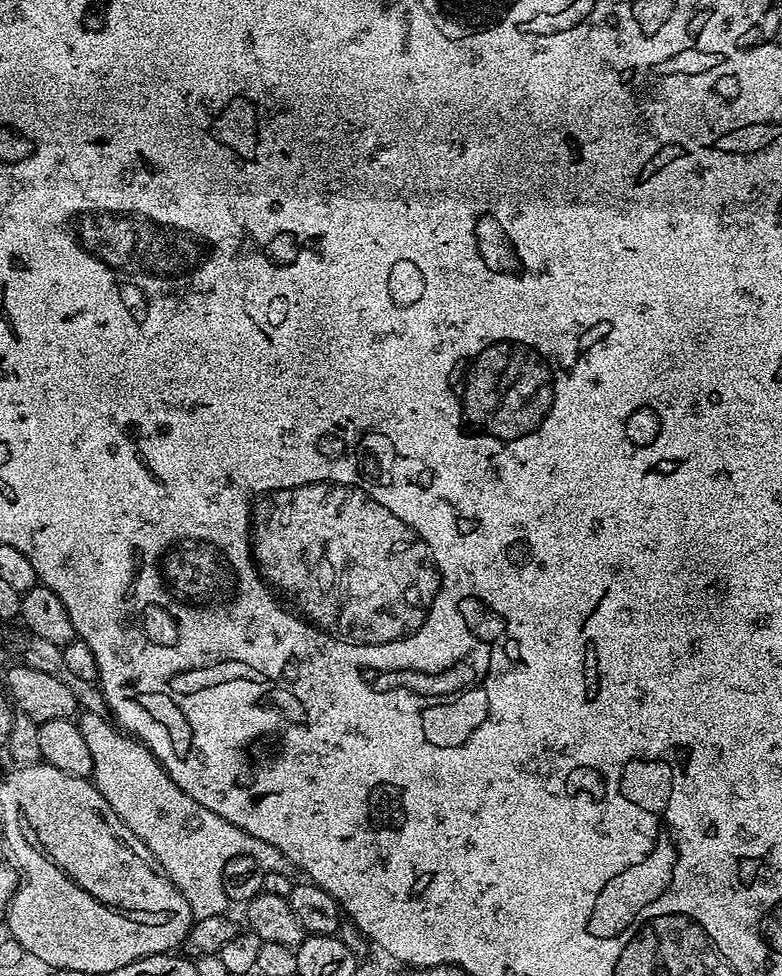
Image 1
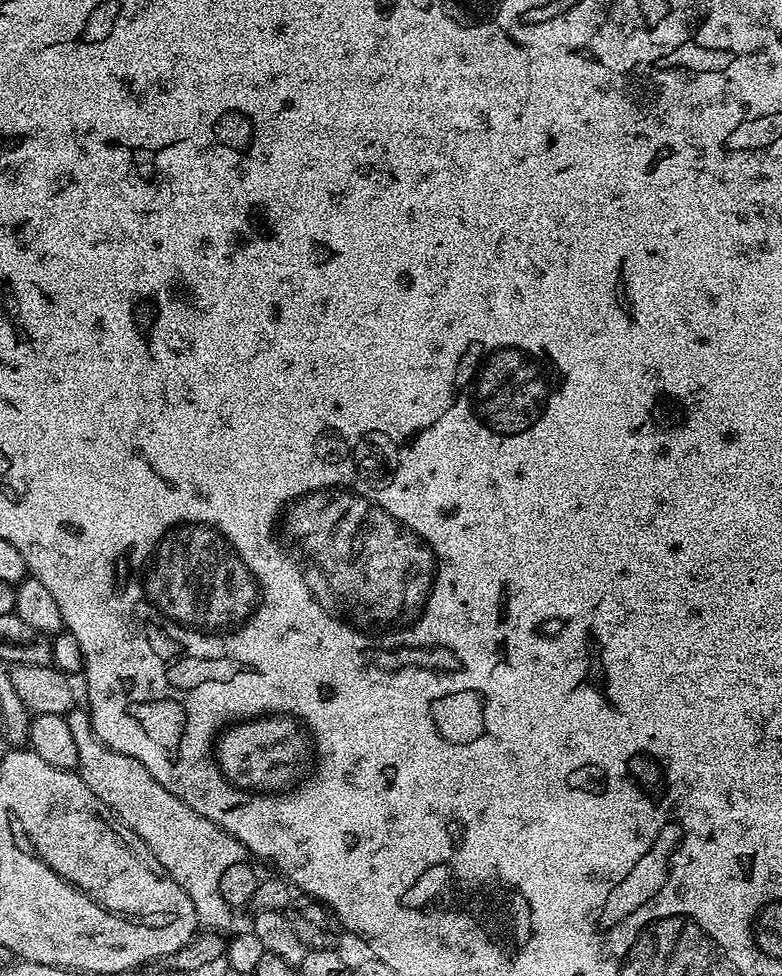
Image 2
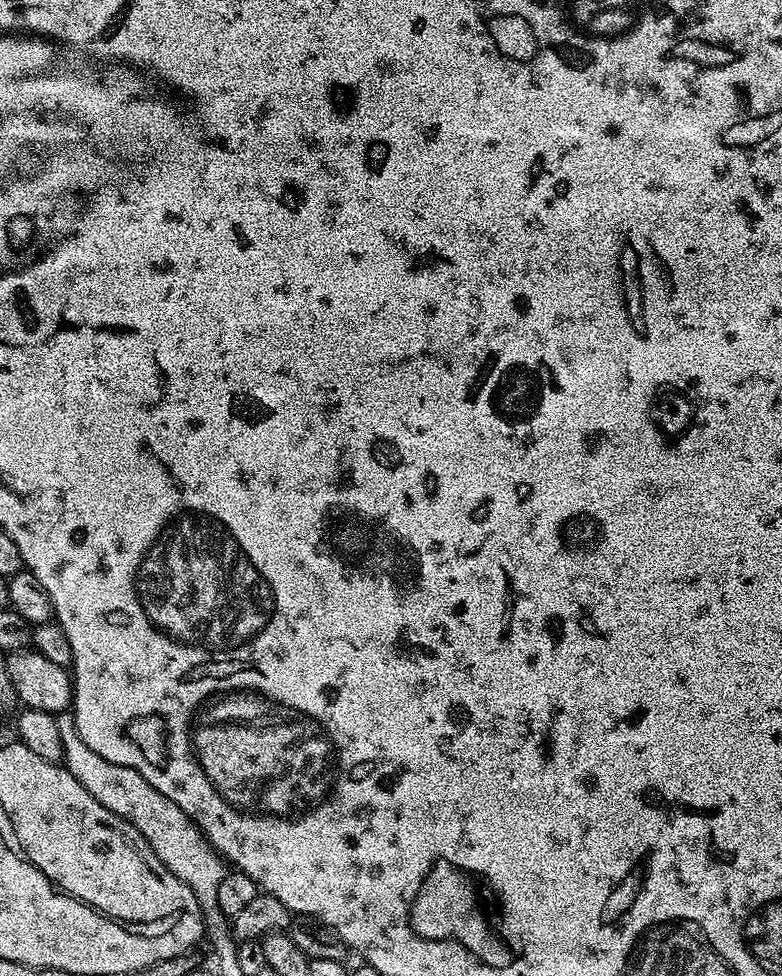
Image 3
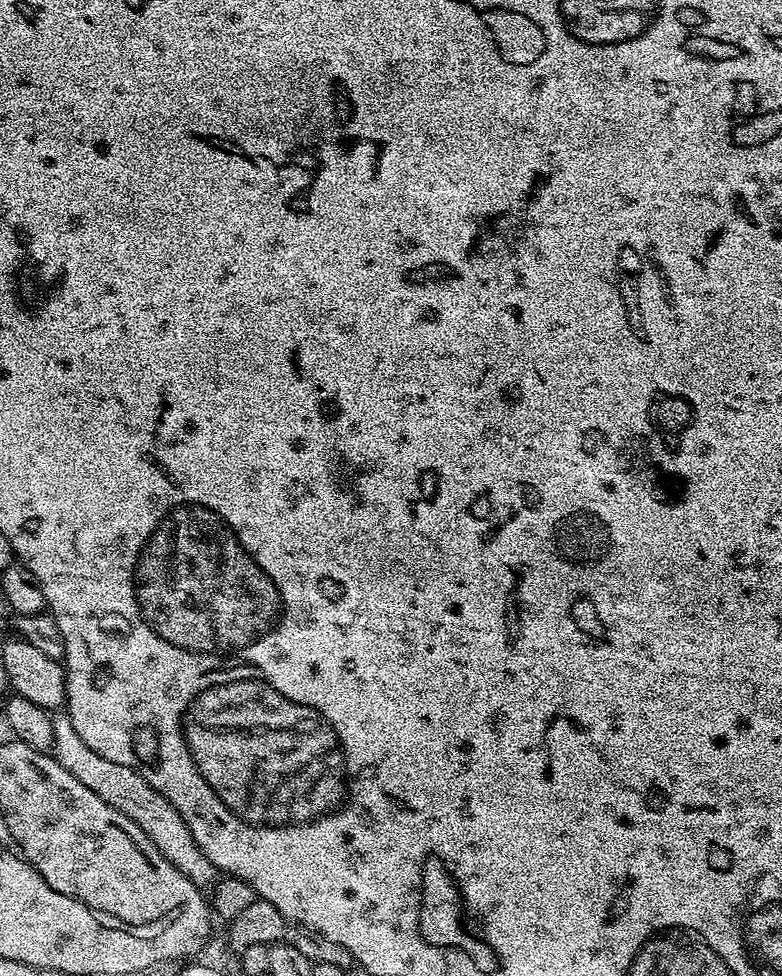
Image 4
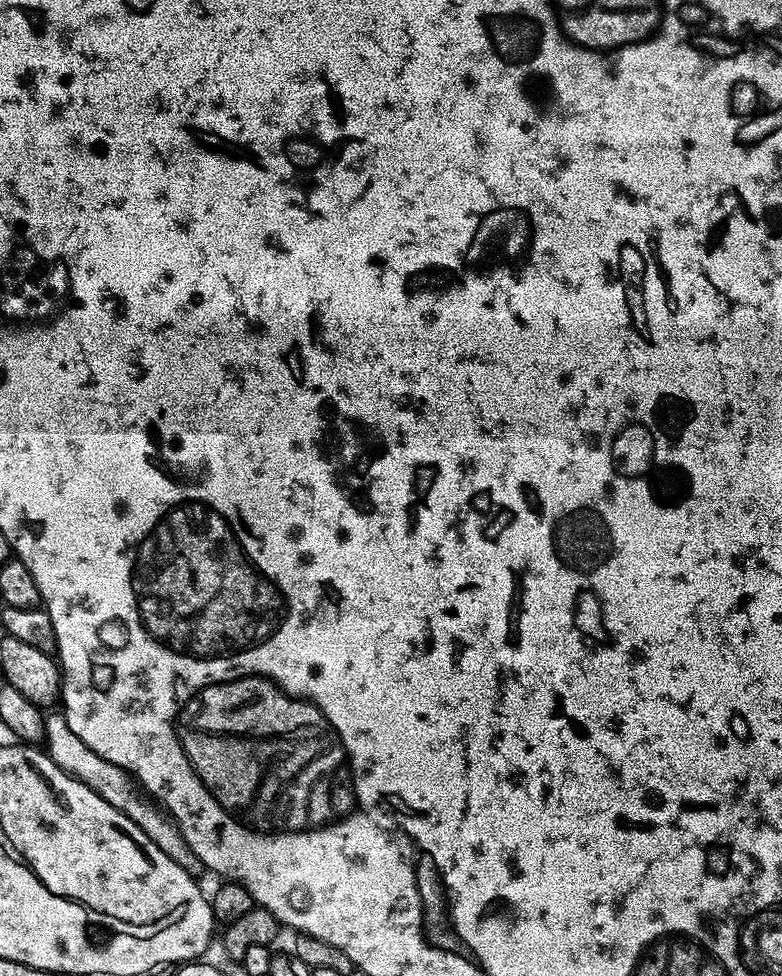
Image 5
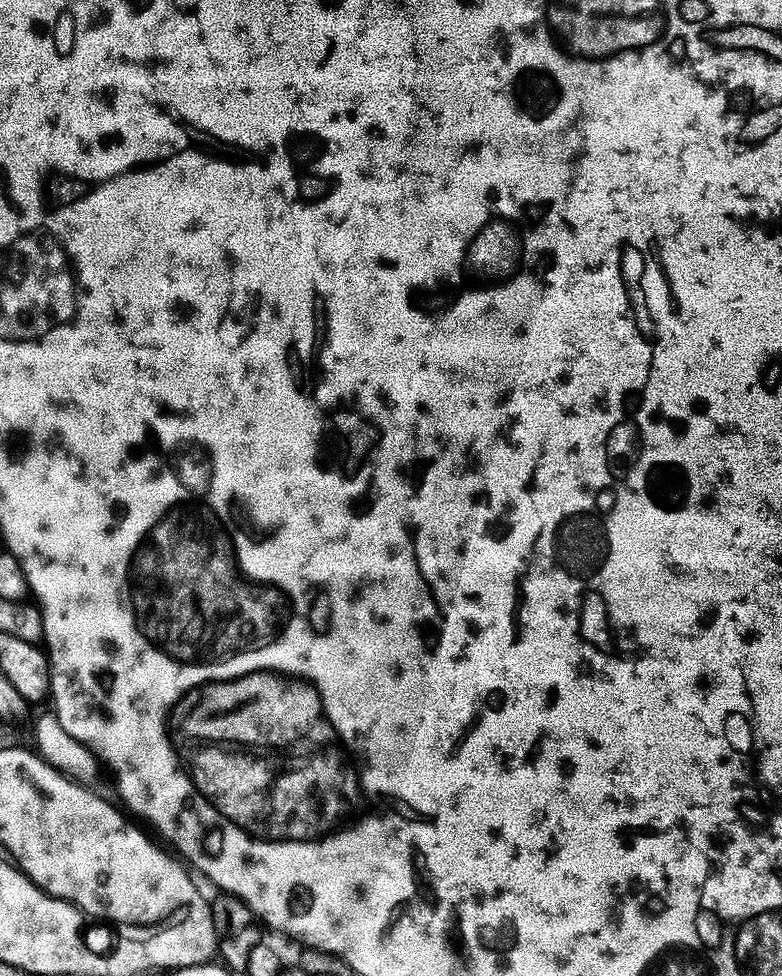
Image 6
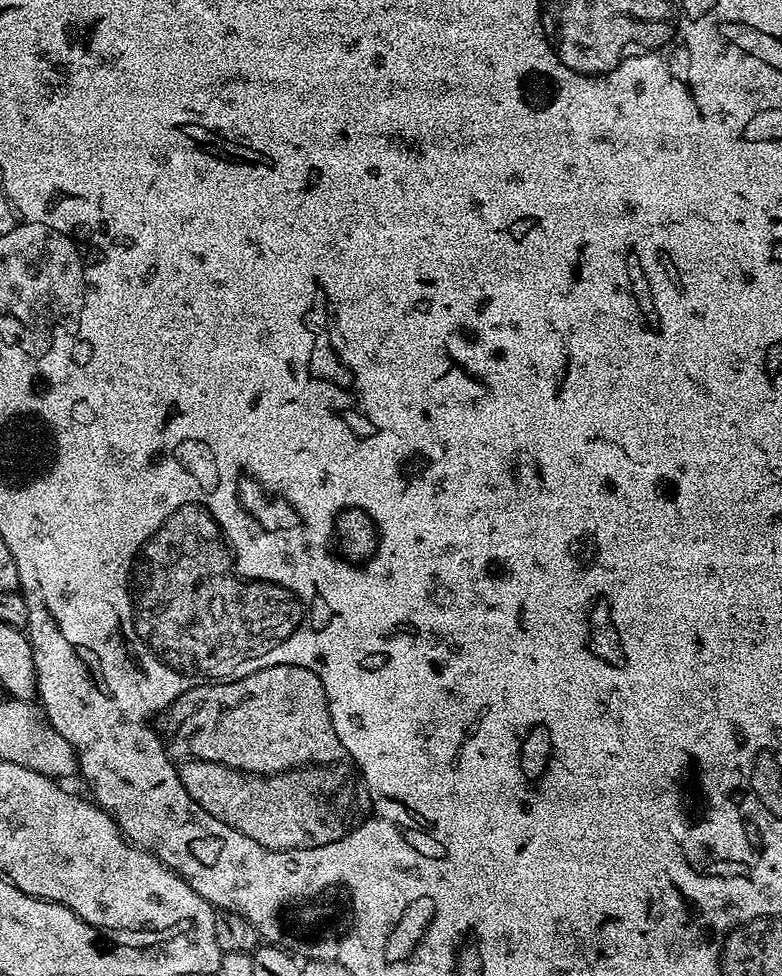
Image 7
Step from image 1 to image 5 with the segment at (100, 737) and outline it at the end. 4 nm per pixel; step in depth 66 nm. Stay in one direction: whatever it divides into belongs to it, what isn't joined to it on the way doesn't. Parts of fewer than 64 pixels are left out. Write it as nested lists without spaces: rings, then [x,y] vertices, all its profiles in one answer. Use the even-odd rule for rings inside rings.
[[[63,714],[47,717],[44,725],[44,740],[48,757],[66,775],[73,776],[78,782],[90,786],[90,790],[94,790],[94,794],[98,794],[106,802],[110,802],[110,806],[114,806],[119,812],[130,817],[143,830],[146,838],[150,838],[150,842],[154,842],[154,846],[158,846],[158,850],[162,850],[162,854],[174,858],[174,862],[178,862],[178,866],[182,866],[187,872],[193,874],[201,871],[202,865],[199,858],[186,846],[186,842],[175,825],[157,807],[140,800],[132,790],[134,786],[128,773],[123,772],[118,766],[114,766],[114,762],[106,762],[106,758],[94,754],[94,750],[90,750],[90,746],[86,746],[86,742],[82,742],[82,738],[78,738],[78,734],[74,734],[74,730],[70,730]]]

